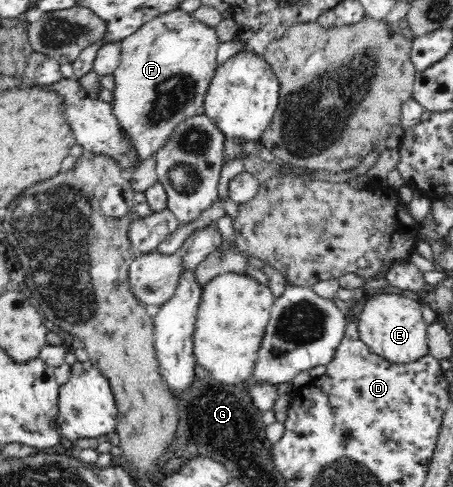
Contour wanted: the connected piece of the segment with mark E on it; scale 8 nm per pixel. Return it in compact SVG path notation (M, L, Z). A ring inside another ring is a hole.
M373 294L363 298L363 311L358 316L357 329L361 340L365 342L372 352L381 358L385 358L389 363L405 365L423 359L429 353L429 342L427 339L427 323L423 320L421 305L417 301L412 301L407 297L392 294Z

